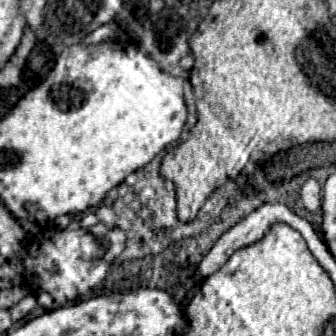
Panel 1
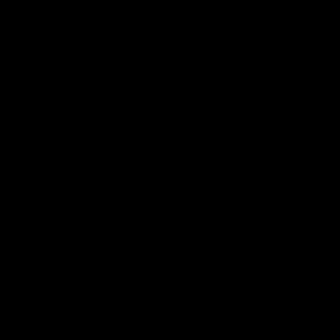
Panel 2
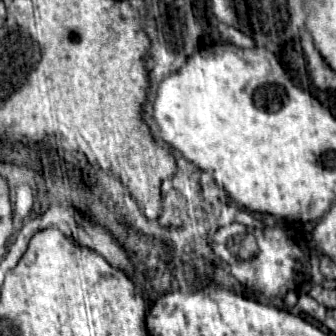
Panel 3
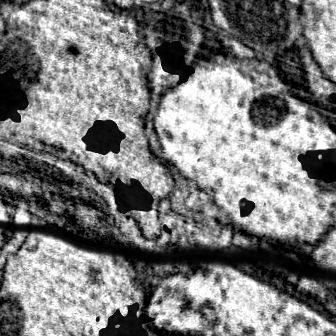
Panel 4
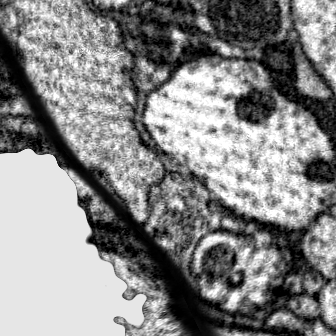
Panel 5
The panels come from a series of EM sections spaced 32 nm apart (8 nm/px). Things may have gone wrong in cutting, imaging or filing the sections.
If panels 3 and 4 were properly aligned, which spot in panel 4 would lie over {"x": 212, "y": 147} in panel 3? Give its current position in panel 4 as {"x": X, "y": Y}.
{"x": 210, "y": 167}

